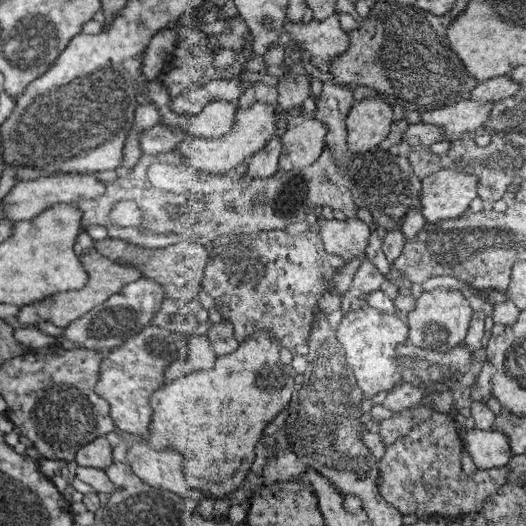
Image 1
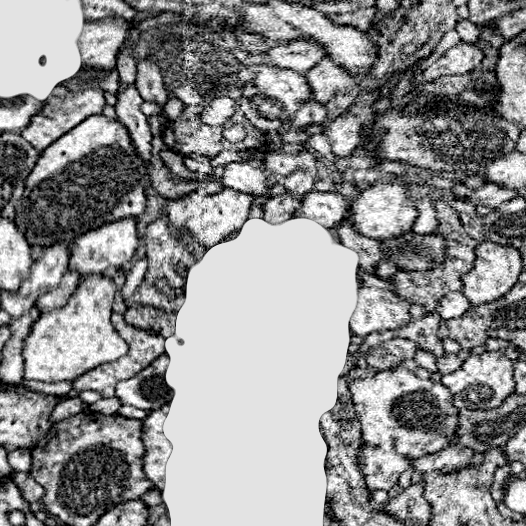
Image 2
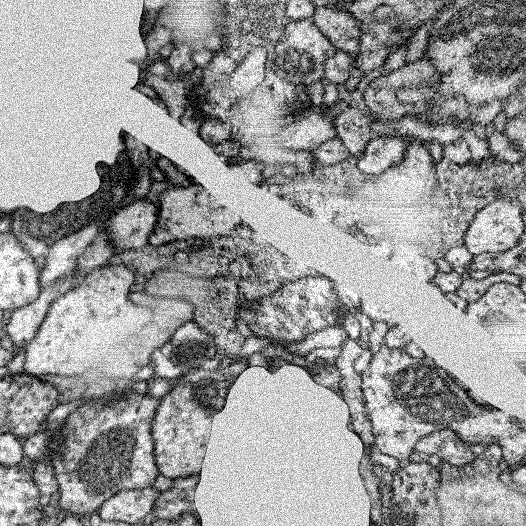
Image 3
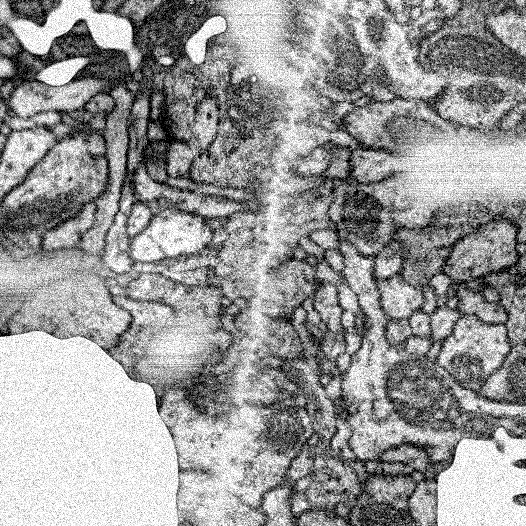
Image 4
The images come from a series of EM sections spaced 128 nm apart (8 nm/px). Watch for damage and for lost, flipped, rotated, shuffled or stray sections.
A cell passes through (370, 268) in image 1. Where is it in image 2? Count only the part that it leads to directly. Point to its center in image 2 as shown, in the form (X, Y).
(387, 356)

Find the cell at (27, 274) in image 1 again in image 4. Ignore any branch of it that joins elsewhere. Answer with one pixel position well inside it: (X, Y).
(61, 321)

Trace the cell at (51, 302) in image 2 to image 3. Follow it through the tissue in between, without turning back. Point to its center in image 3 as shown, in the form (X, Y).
(96, 256)

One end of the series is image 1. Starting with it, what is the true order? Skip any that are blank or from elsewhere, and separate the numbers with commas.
1, 2, 3, 4

